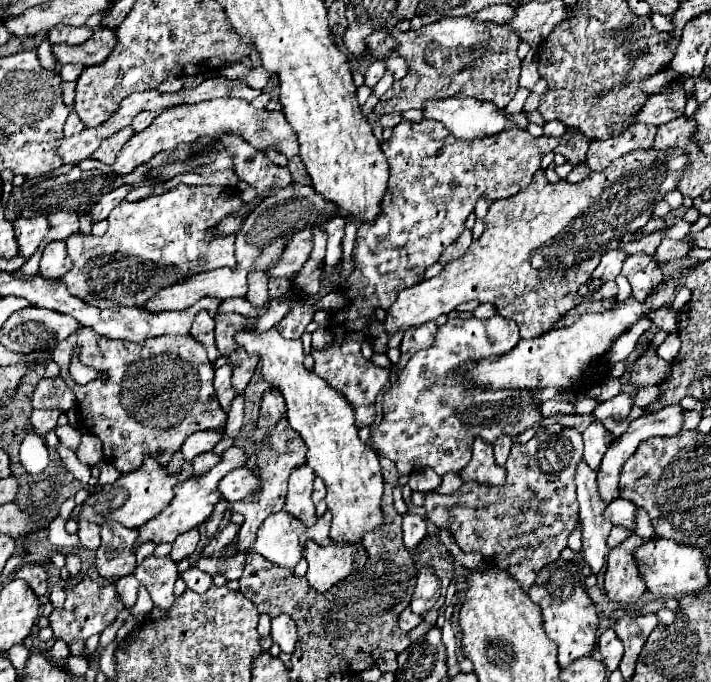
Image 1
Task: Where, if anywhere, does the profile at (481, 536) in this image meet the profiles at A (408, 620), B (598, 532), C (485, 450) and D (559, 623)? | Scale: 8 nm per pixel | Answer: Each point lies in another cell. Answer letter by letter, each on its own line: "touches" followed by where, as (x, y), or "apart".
A: apart
B: touches (576, 492)
C: touches (489, 484)
D: touches (541, 569)

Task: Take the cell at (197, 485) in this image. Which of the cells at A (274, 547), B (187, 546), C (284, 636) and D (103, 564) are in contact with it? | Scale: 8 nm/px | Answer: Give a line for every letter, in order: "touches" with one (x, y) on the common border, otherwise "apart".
A: apart
B: touches (184, 532)
C: apart
D: touches (136, 538)

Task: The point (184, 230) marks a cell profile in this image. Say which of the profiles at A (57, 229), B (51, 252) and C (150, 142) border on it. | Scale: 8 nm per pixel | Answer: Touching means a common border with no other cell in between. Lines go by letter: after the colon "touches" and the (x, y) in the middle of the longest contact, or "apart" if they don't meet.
A: touches (71, 235)
B: touches (69, 258)
C: apart

